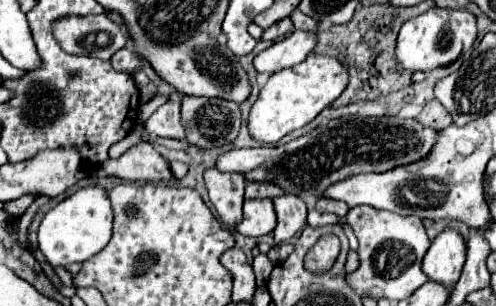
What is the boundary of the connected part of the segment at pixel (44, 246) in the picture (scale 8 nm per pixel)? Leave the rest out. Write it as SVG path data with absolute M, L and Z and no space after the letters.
M90 186L64 198L46 212L38 228L38 250L50 266L68 266L72 262L86 262L100 252L112 236L112 206L106 190Z

